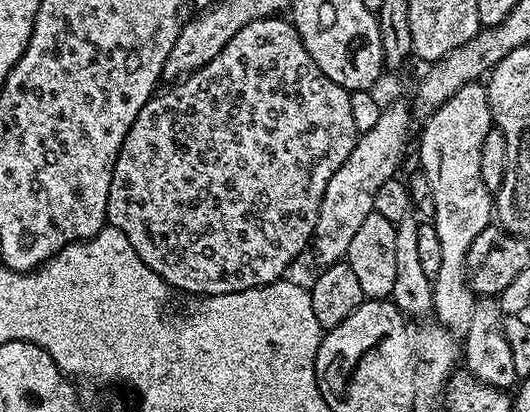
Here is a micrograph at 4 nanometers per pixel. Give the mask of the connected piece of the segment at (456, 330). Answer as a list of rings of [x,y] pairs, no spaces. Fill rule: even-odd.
[[[476,82],[461,86],[453,98],[449,98],[440,108],[430,113],[423,133],[418,133],[419,164],[422,174],[429,178],[429,187],[433,190],[433,206],[437,230],[437,238],[441,242],[441,266],[433,277],[433,316],[452,336],[462,338],[469,330],[469,322],[473,318],[473,310],[477,303],[475,291],[467,282],[467,255],[469,246],[473,246],[473,238],[481,234],[493,220],[493,193],[485,186],[481,178],[481,146],[485,146],[485,134],[493,131],[491,111],[487,89],[482,83]]]

